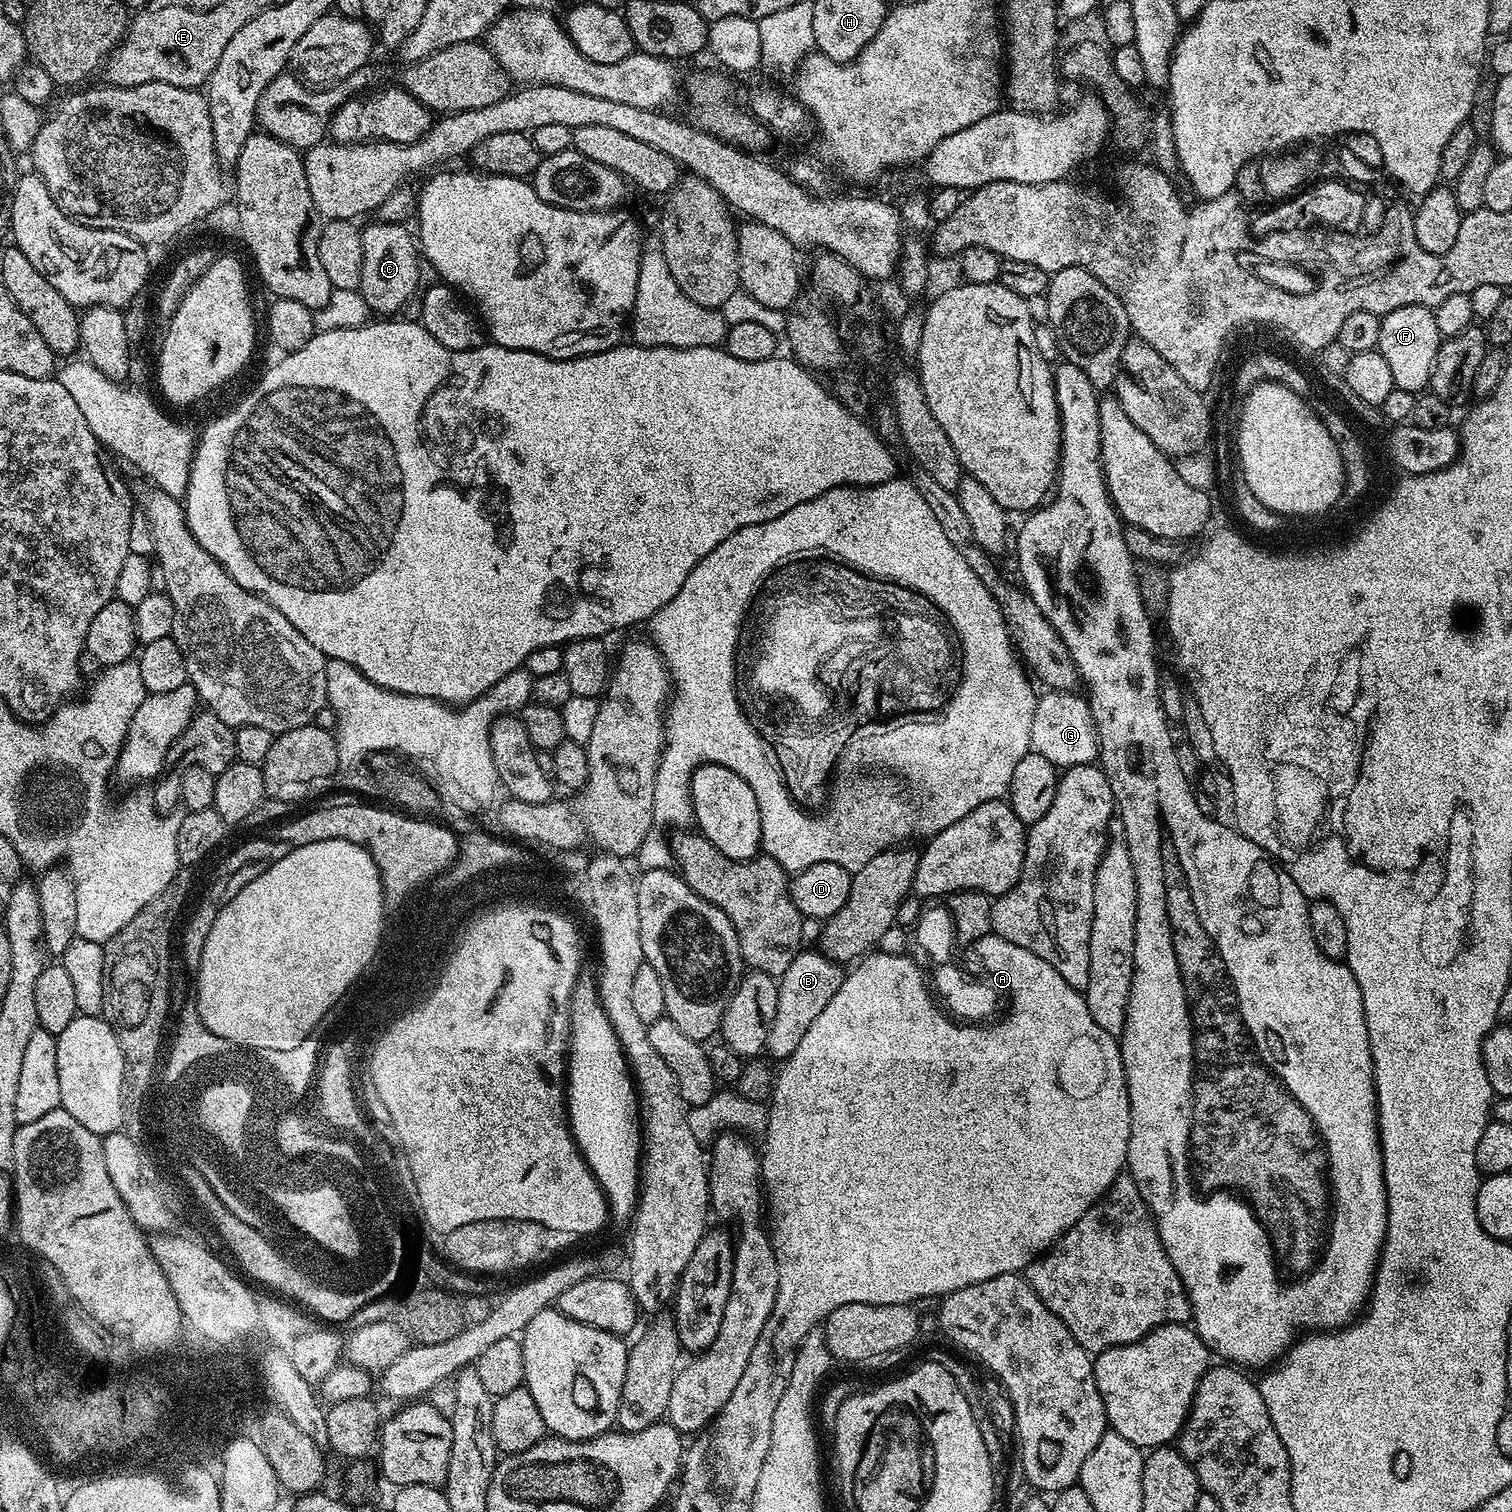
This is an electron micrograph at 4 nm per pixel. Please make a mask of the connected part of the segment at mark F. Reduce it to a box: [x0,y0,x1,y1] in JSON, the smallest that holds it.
[1375,306,1441,394]

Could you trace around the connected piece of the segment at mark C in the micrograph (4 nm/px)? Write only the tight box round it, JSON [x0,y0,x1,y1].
[359,220,422,318]

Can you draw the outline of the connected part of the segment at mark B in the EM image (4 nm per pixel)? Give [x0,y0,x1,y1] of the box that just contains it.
[768,950,845,1062]

